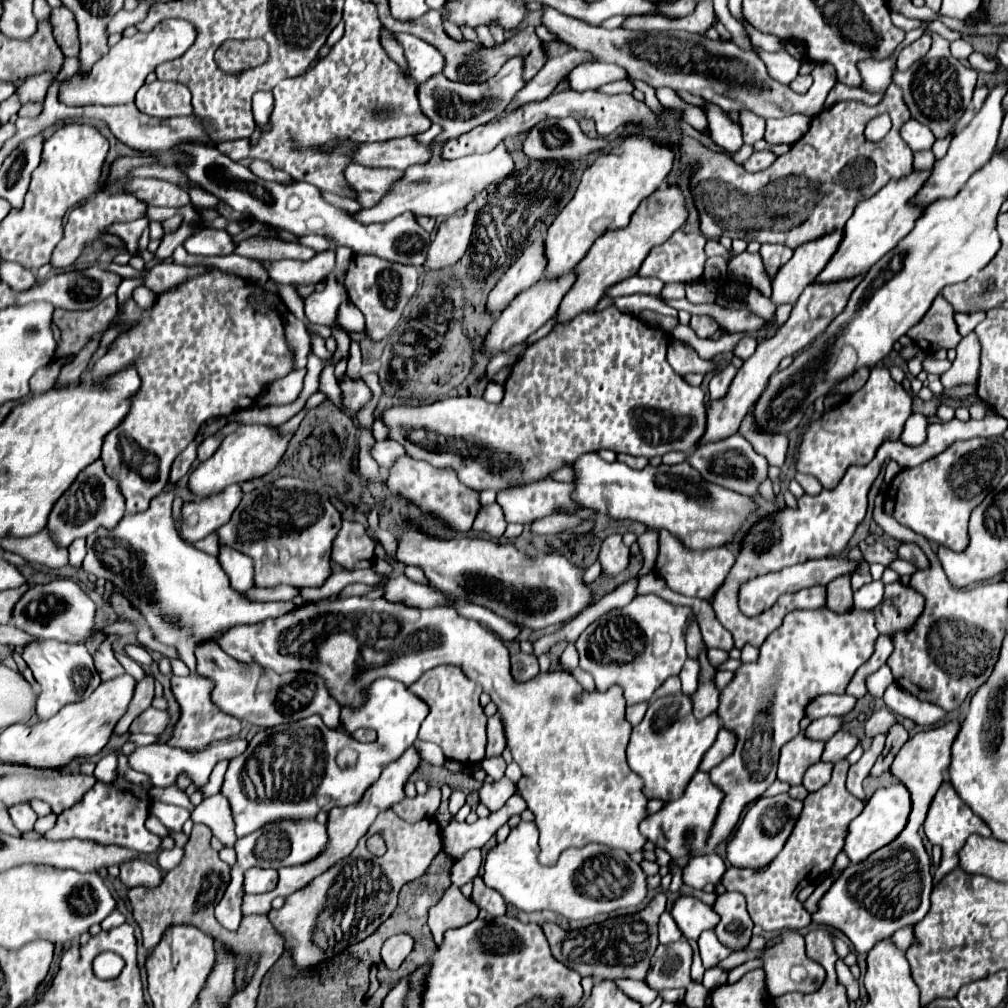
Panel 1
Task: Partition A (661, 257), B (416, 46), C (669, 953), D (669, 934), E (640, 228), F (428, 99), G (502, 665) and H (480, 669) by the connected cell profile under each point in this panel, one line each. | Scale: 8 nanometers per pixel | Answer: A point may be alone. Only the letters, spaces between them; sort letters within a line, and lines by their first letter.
A
B
C
D
E
F
G H

